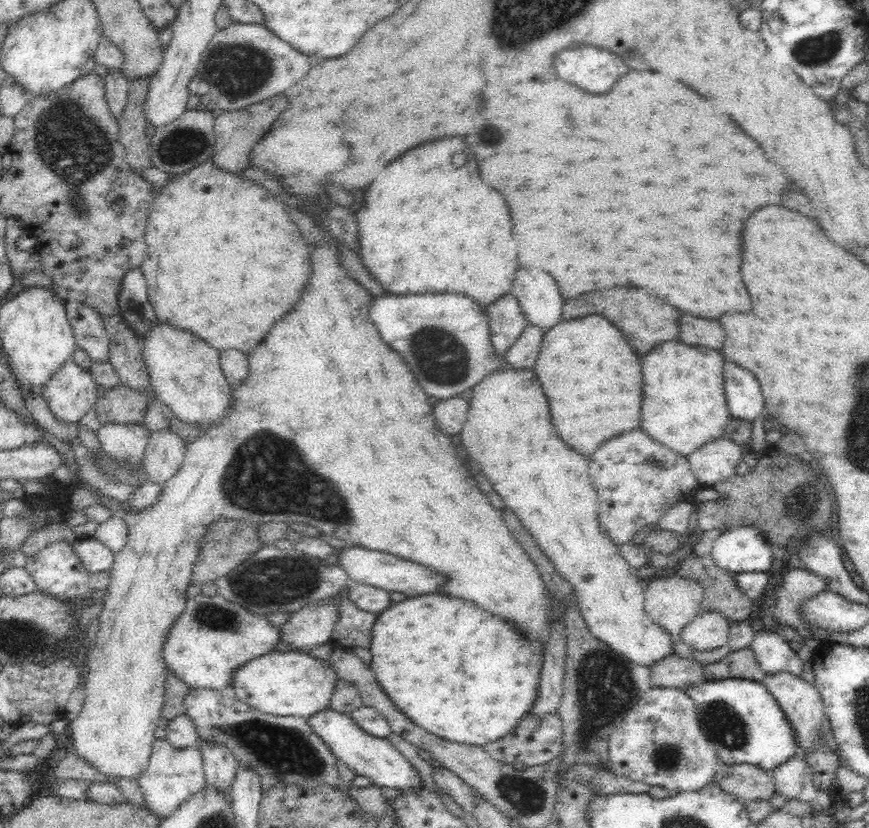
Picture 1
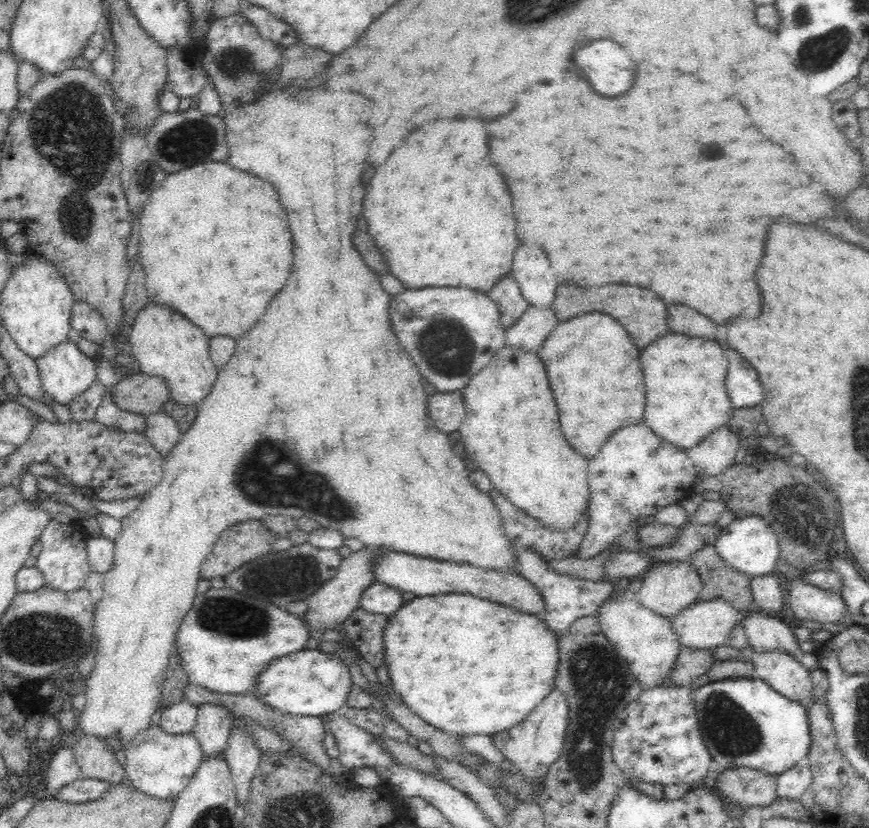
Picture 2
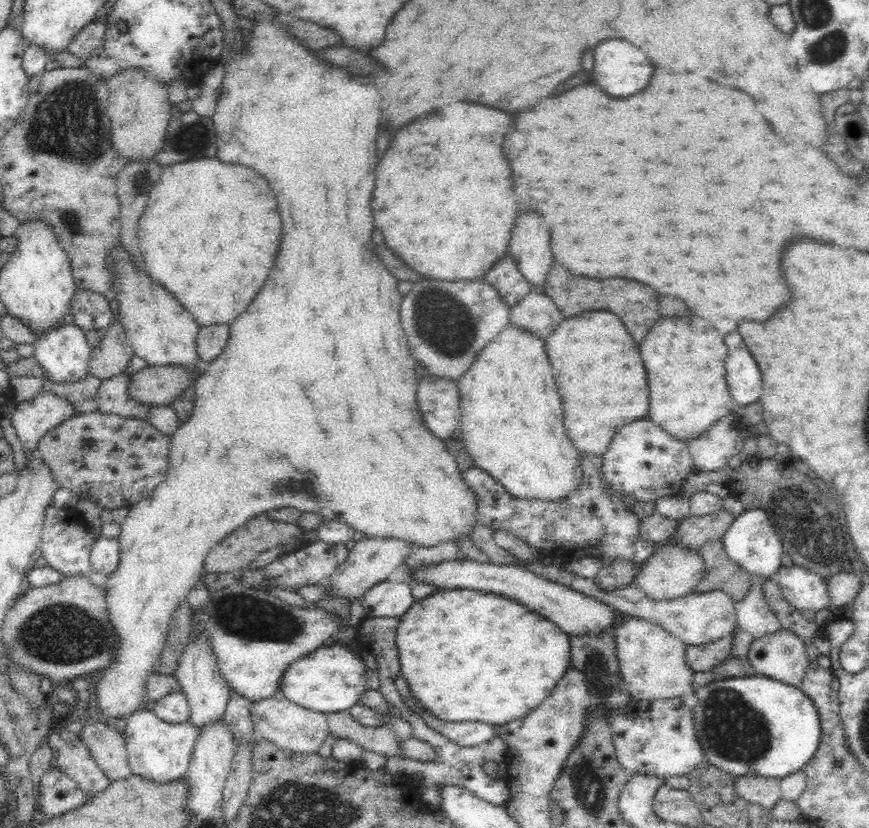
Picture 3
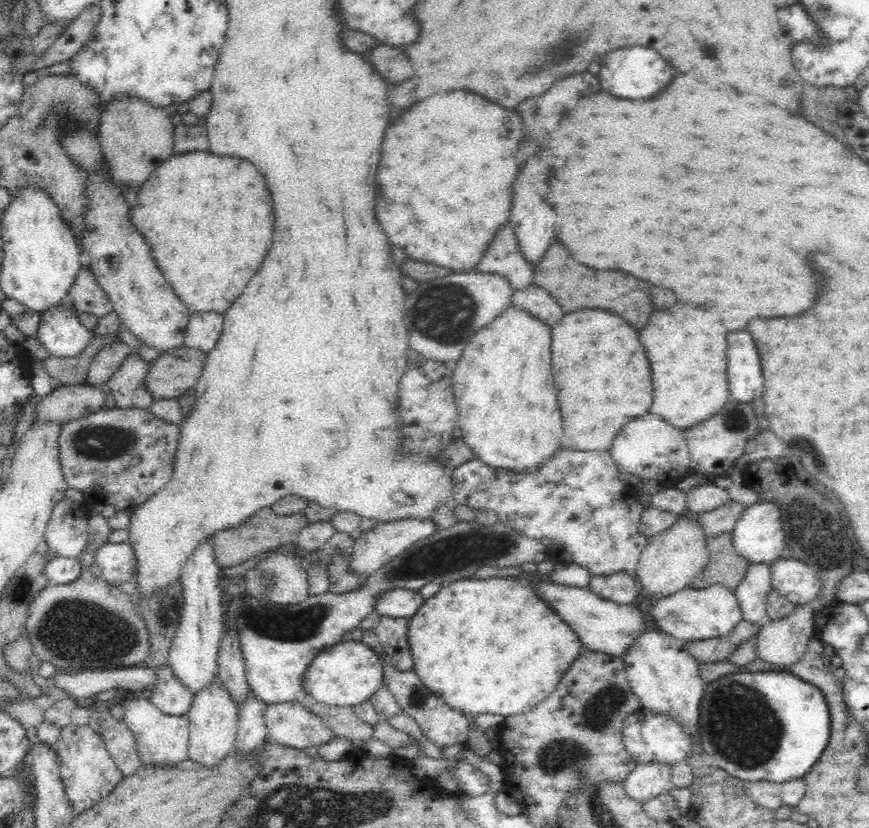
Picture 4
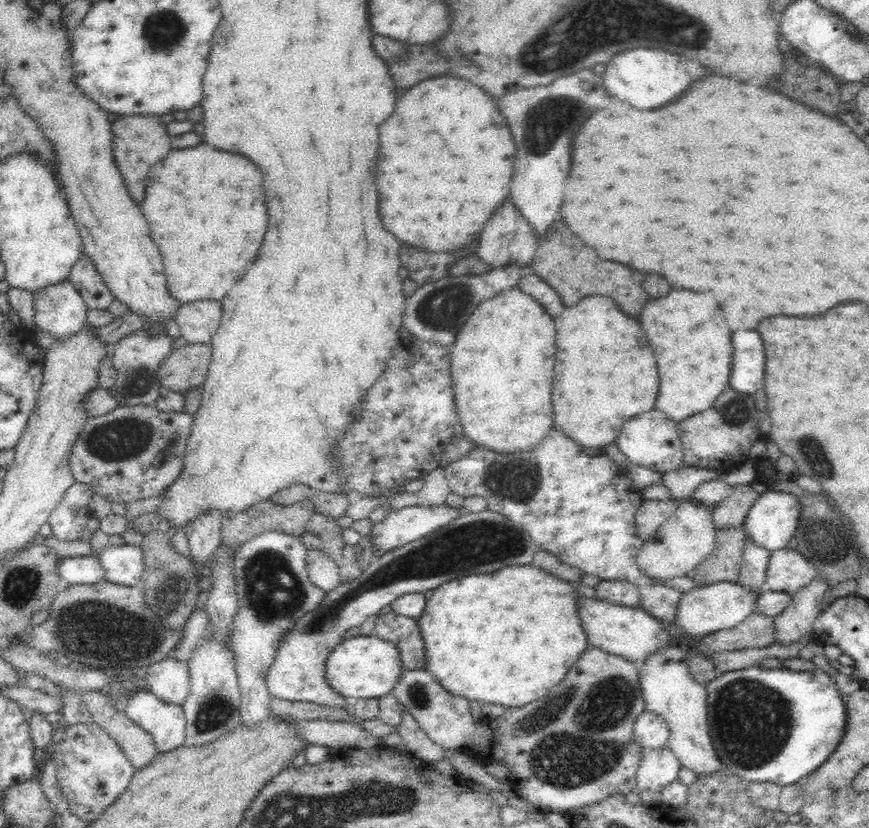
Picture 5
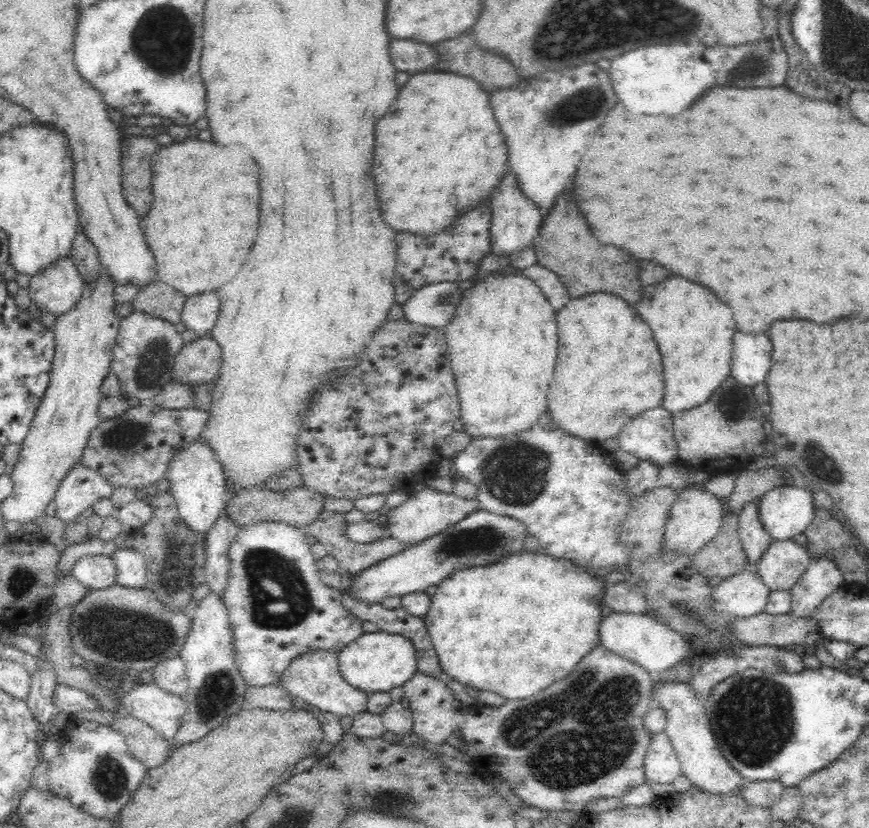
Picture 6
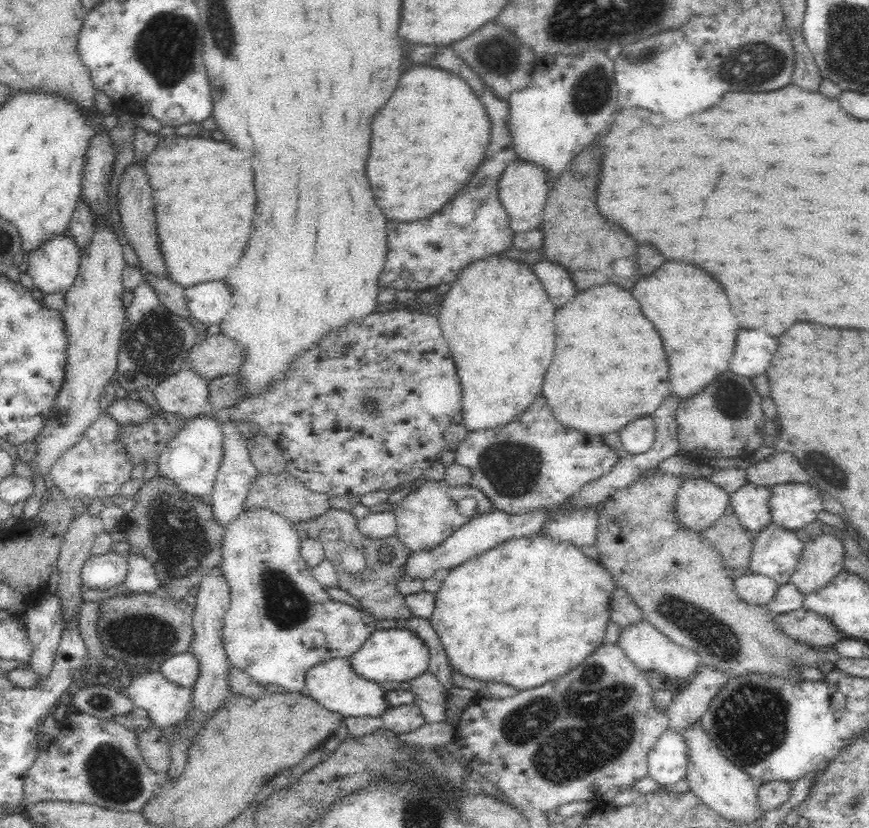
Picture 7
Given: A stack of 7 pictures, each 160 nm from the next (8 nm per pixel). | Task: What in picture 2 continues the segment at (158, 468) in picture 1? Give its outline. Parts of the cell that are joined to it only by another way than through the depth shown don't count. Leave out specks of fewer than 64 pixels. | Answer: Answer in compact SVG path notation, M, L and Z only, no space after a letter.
M162 410L147 414L146 420L146 428L142 433L166 462L181 437L178 423Z

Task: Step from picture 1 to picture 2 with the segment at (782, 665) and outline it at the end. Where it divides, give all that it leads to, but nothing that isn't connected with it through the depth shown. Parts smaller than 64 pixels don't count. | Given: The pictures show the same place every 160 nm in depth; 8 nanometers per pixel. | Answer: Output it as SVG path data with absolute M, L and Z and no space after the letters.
M753 608L746 612L745 617L740 621L754 653L780 650L786 655L796 658L798 663L810 671L818 668L818 657L815 653L803 652L798 647L799 641L795 634L778 616L768 613L766 610Z

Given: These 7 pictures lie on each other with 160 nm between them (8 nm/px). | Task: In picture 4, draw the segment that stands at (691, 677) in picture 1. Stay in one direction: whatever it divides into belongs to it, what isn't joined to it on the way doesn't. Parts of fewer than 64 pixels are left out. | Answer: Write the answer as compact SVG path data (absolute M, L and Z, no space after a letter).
M740 621L728 634L701 641L688 641L685 650L702 663L718 663L726 660L746 638L754 638L760 630L760 625Z

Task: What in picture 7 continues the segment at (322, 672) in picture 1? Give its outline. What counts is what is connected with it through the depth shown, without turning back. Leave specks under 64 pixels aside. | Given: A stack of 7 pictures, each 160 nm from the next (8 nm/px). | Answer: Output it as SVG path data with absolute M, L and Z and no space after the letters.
M401 628L375 629L362 642L362 646L348 658L352 672L358 674L358 677L362 677L362 679L378 684L380 682L411 681L427 671L428 660L430 660L430 653L422 639L411 633L410 630Z

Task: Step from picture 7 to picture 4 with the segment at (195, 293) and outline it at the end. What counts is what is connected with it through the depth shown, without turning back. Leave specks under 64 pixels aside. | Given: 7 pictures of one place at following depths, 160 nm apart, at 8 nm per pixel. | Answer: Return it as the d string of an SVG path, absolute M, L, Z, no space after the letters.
M218 313L192 315L185 330L184 346L208 354L218 342L222 332L222 316Z

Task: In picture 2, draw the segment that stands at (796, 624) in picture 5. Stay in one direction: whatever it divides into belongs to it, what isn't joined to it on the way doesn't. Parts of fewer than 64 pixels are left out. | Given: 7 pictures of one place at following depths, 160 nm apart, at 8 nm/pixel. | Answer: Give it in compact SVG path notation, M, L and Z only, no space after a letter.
M724 644L712 649L712 655L714 655L714 660L716 661L732 660L732 658L736 660L749 660L753 662L755 666L754 674L752 674L753 679L760 679L768 682L768 685L770 685L774 691L790 699L790 701L798 701L798 703L806 707L808 707L808 704L812 704L815 685L810 680L810 670L798 663L796 658L790 657L790 655L786 655L786 653L780 650L754 653L750 646L746 647L744 650L738 650Z

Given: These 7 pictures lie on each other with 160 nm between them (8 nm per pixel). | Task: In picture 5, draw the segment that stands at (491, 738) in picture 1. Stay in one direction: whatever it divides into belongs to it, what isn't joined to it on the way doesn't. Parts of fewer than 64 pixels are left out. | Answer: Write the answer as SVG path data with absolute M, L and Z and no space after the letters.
M532 564L504 567L490 573L461 576L445 582L433 591L434 594L432 594L432 598L427 600L426 608L424 608L420 618L416 619L420 637L422 637L422 646L424 647L424 662L426 663L424 669L432 673L434 680L442 685L446 692L451 695L458 695L467 701L475 700L481 704L492 704L507 709L515 709L528 705L529 702L537 701L539 698L546 696L564 678L570 667L588 647L582 623L578 619L578 611L576 611L576 603L579 598L576 590L570 586L568 581L543 572Z

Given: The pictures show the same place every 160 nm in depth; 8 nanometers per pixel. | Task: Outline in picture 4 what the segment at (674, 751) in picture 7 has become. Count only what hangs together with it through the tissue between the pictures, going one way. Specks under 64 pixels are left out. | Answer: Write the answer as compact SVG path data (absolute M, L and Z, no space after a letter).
M660 763L637 764L622 782L626 796L637 804L644 804L660 793L671 790L671 768Z

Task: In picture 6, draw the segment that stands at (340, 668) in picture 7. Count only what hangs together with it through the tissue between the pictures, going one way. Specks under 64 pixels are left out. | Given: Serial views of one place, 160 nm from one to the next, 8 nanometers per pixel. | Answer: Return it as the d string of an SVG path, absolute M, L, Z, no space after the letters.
M306 650L292 658L286 670L282 670L280 680L277 683L294 698L302 698L308 704L315 706L324 712L342 716L353 716L366 711L366 698L368 693L354 689L344 681L338 671L337 653L333 650Z

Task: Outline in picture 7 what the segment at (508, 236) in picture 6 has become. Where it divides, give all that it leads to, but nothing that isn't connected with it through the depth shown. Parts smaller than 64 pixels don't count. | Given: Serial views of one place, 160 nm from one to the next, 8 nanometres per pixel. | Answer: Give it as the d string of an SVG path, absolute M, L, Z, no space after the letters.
M514 159L502 173L498 180L498 199L506 211L510 232L525 233L540 226L543 219L543 210L546 198L552 184L546 181L546 173L542 169L522 159Z

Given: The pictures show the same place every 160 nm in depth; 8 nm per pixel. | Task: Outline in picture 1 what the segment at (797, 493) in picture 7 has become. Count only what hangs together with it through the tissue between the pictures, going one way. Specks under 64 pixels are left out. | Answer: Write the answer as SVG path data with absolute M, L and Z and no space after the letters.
M754 526L723 531L713 542L710 555L716 565L731 574L764 573L772 564L770 542Z

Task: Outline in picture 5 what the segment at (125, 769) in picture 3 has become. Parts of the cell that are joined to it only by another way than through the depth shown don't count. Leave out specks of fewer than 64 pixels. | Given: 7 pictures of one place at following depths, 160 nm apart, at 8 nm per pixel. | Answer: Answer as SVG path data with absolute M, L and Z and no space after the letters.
M101 690L88 691L81 694L81 699L87 704L92 722L117 743L134 769L144 768L154 760L159 752L150 734L139 728L123 711L116 711L107 695Z

